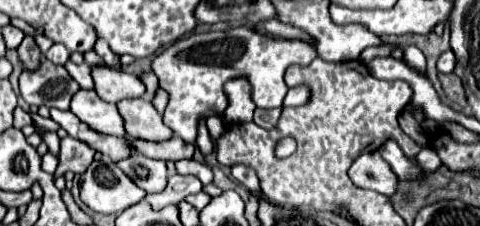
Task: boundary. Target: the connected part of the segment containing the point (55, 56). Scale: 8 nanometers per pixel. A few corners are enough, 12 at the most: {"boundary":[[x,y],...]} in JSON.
{"boundary":[[57,43],[47,51],[47,59],[55,65],[69,61],[65,45]]}

